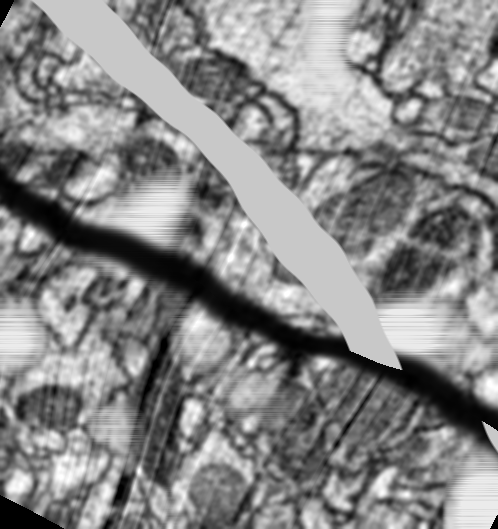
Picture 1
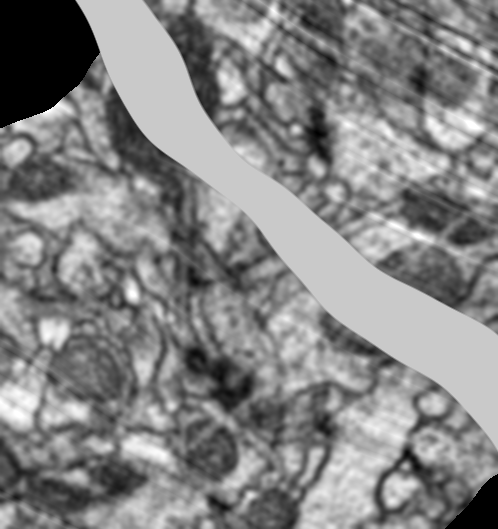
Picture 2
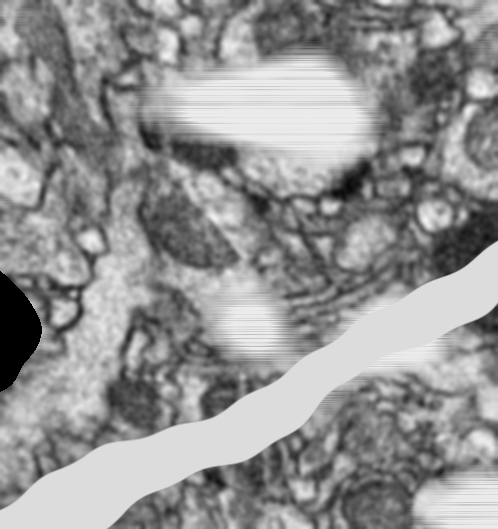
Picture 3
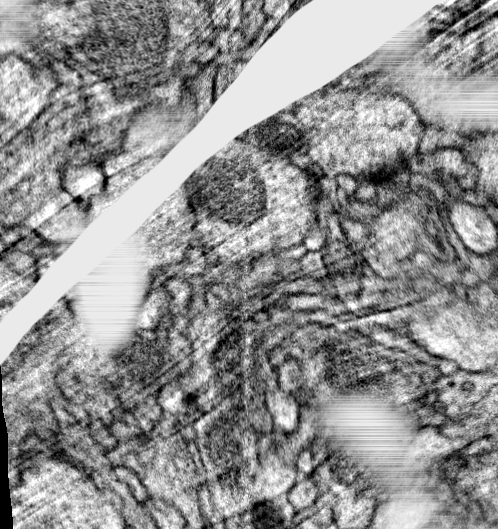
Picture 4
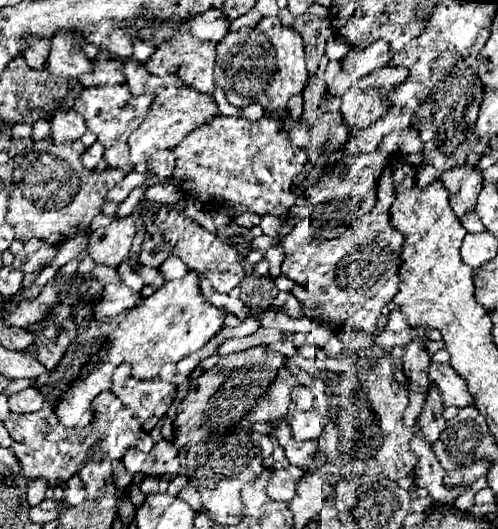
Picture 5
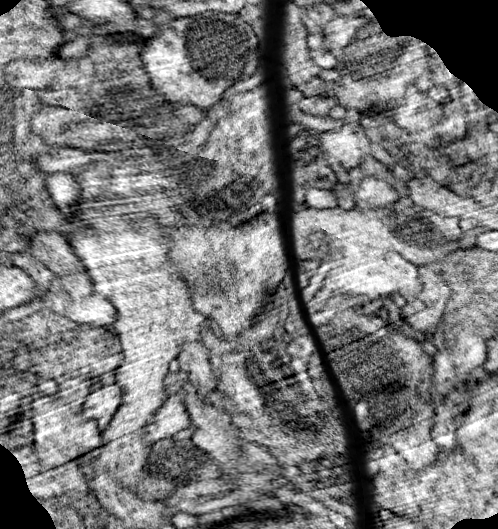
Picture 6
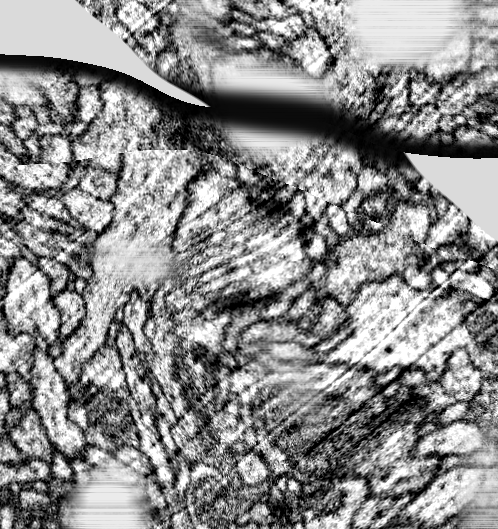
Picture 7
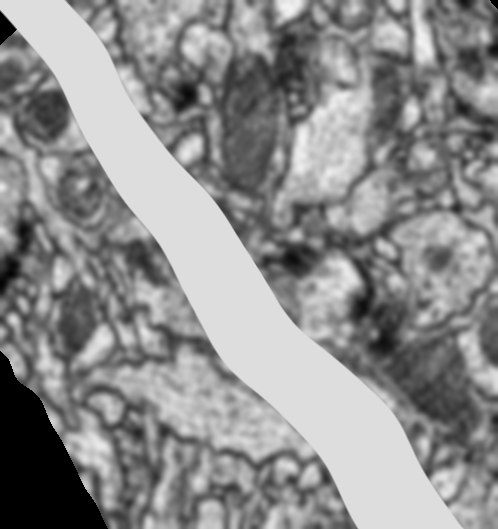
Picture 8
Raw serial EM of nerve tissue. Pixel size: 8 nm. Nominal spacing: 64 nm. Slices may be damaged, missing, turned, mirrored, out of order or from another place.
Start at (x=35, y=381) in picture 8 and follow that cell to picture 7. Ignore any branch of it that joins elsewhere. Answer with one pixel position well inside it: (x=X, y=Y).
(x=21, y=393)

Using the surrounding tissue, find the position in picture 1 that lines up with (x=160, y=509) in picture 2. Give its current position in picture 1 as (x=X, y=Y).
(x=92, y=126)

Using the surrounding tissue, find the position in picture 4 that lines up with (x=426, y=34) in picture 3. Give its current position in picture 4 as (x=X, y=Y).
(x=484, y=39)

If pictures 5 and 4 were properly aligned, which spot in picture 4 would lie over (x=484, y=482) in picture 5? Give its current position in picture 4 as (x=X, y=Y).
(x=121, y=402)

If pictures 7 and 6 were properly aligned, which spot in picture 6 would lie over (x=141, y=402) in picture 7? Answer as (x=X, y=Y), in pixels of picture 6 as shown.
(x=211, y=427)

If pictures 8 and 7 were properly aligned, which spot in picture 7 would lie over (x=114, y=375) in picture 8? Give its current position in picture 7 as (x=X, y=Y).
(x=93, y=328)

